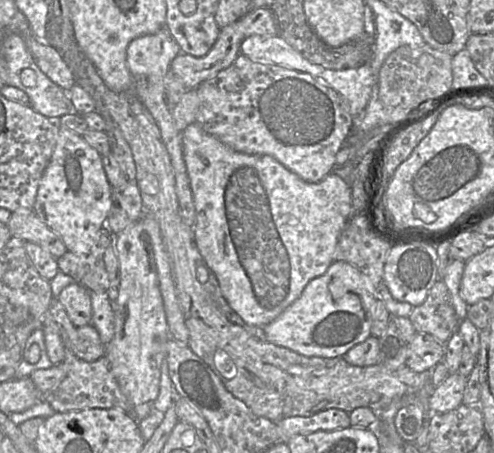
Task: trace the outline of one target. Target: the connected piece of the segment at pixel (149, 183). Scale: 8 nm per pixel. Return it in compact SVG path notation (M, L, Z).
M52 44L60 53L74 74L75 84L85 89L96 103L96 110L106 109L118 125L123 137L130 146L136 166L135 182L139 188L145 212L157 222L168 252L175 283L176 297L183 315L183 322L188 328L188 346L222 380L225 388L237 399L243 401L257 416L278 421L288 417L308 417L328 409L341 409L350 413L356 408L368 407L375 412L389 406L393 400L406 395L416 395L418 405L422 404L425 411L429 410L428 401L434 390L431 380L432 370L415 372L406 365L390 370L380 364L358 367L348 364L342 357L322 358L306 357L287 348L269 342L263 327L245 323L230 307L222 294L214 272L207 265L194 241L193 227L188 226L181 218L175 189L174 171L169 154L162 142L160 131L150 113L132 93L132 91L115 92L109 89L97 72L94 64L87 57L80 63L73 63L72 55Z

